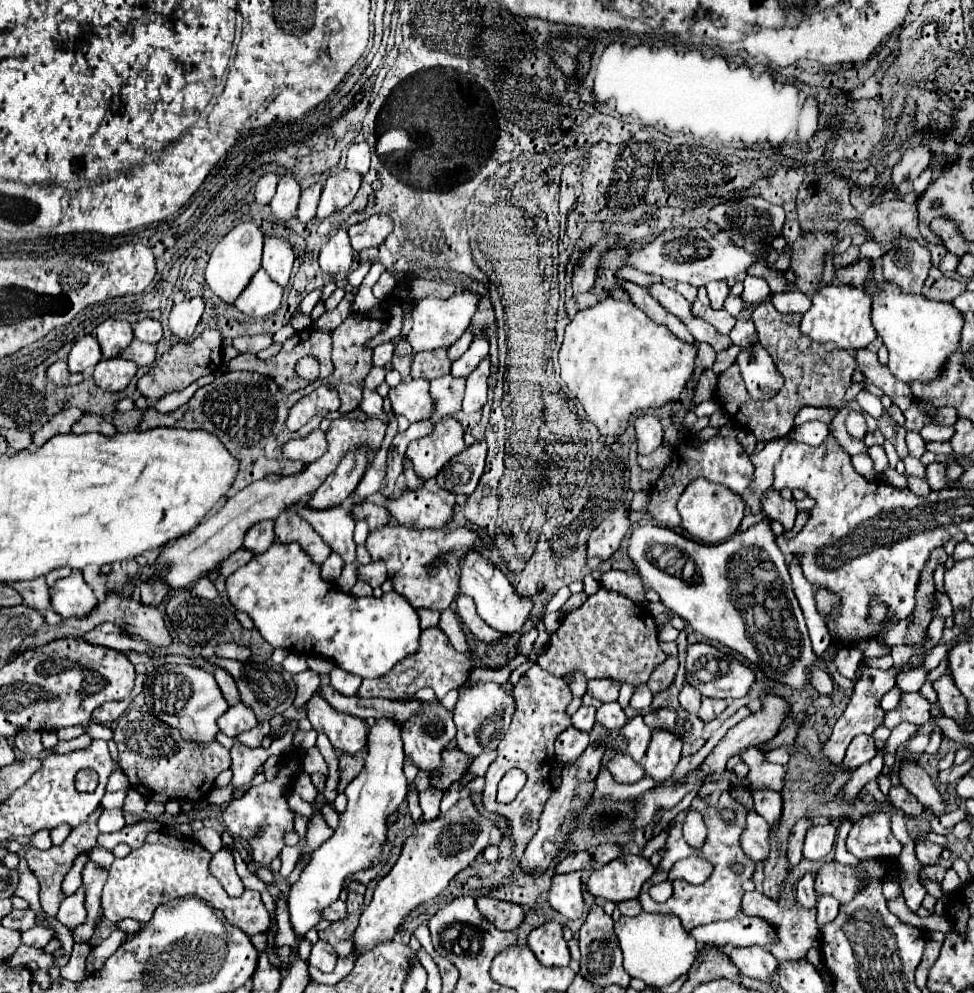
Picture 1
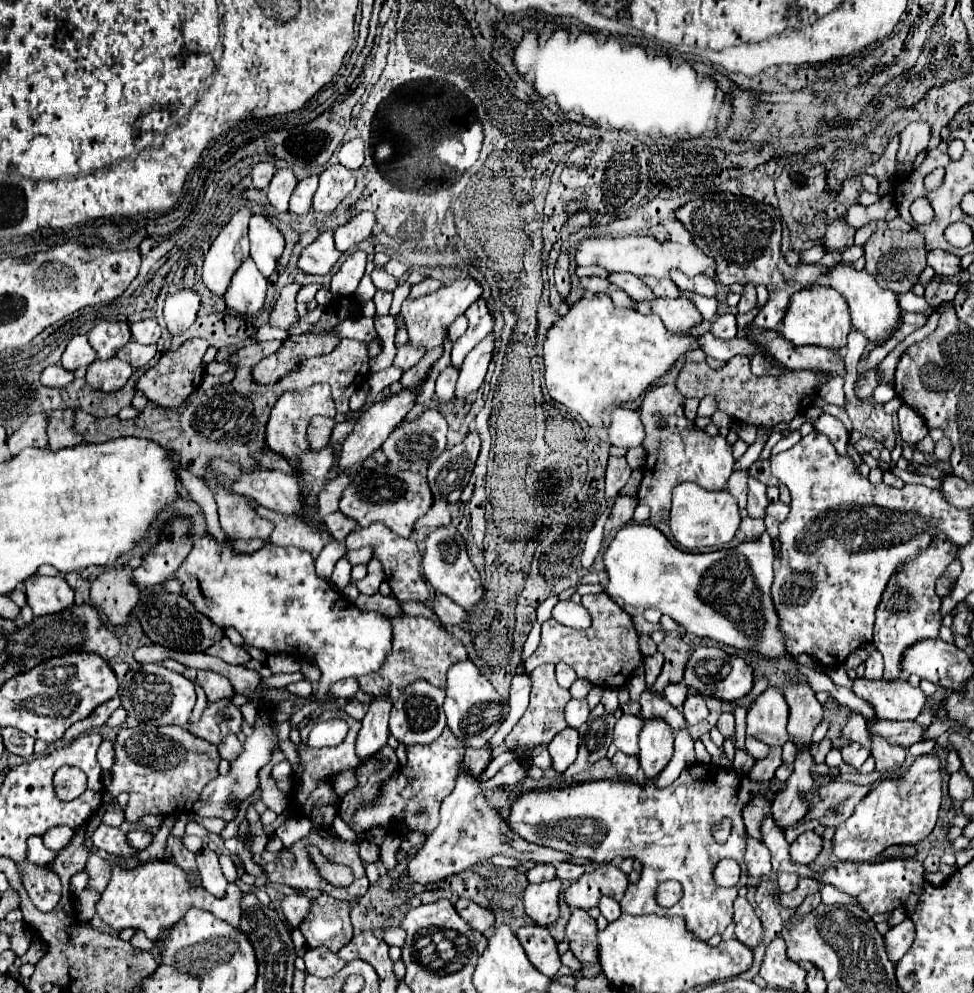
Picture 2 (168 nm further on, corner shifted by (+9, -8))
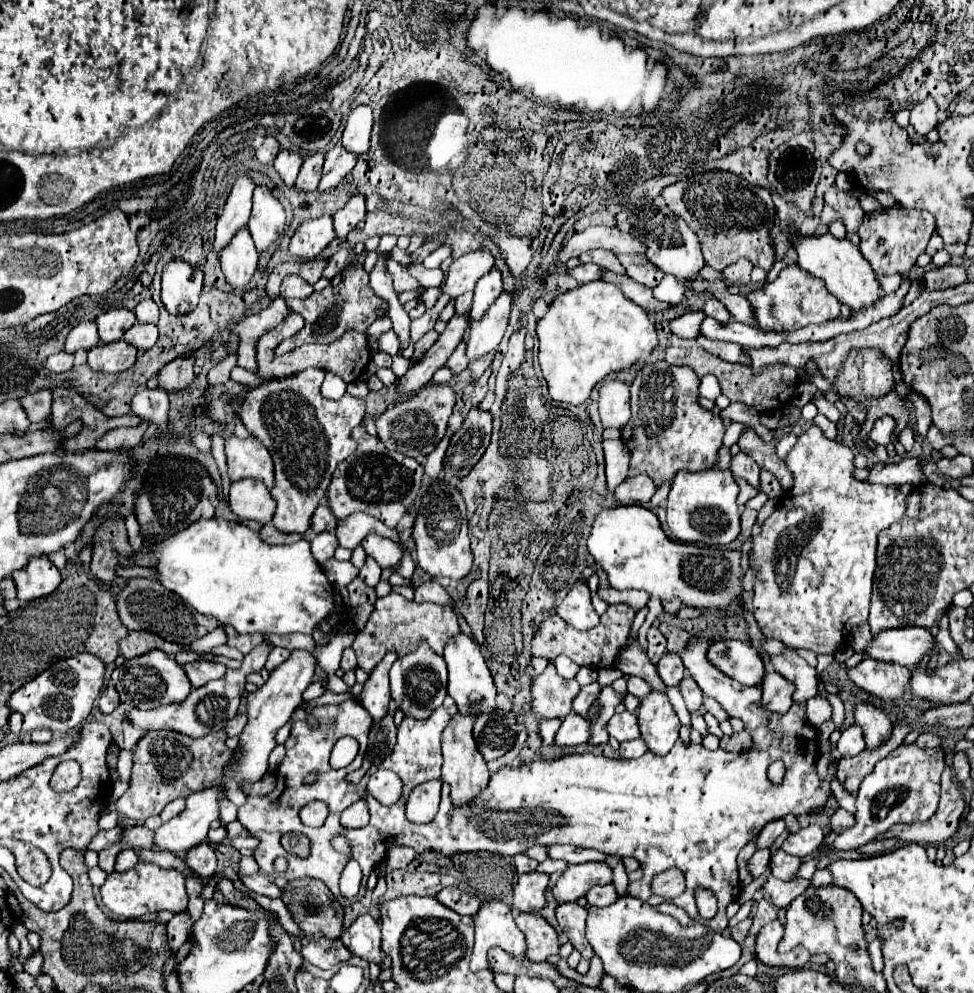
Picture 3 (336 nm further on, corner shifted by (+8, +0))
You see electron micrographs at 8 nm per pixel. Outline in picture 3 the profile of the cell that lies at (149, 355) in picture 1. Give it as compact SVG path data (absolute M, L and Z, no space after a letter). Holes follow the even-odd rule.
M136 323L124 333L124 341L136 345L138 351L146 351L158 341L158 327L150 323Z

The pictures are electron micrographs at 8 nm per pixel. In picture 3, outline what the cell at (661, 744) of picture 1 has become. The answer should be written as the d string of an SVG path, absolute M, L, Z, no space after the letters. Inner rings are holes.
M652 691L642 697L638 707L638 725L640 735L652 753L666 755L672 749L678 739L680 721L666 693Z

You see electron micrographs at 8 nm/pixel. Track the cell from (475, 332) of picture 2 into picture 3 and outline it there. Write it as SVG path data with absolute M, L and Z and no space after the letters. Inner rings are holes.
M492 267L484 277L480 277L480 281L476 283L474 289L474 305L470 309L470 319L478 319L482 317L482 313L490 307L490 301L494 301L494 297L498 297L498 293L502 293L502 275L496 267Z

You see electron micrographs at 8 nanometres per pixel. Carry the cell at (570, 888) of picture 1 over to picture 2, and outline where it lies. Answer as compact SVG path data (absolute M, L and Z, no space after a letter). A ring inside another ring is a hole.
M543 881L525 889L525 913L539 925L553 925L559 919L559 891L563 881Z

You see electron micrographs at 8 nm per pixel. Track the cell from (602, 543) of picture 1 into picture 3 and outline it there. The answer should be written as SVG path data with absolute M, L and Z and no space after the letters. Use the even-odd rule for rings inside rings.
M636 475L636 477L624 479L614 491L616 501L620 505L634 505L634 503L646 505L654 493L656 493L656 485L648 475Z

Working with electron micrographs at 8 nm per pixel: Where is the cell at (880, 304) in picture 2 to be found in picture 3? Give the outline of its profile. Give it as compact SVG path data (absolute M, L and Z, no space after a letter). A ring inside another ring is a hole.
M790 225L790 233L792 233L792 239L790 239L792 247L796 249L796 255L798 255L796 259L798 267L822 279L826 289L832 291L832 295L840 303L846 303L850 309L858 311L880 299L880 283L876 281L870 263L862 257L860 249L852 245L848 239L836 239L832 237L832 233L824 233L820 237L814 237L814 235L802 237L794 225Z

